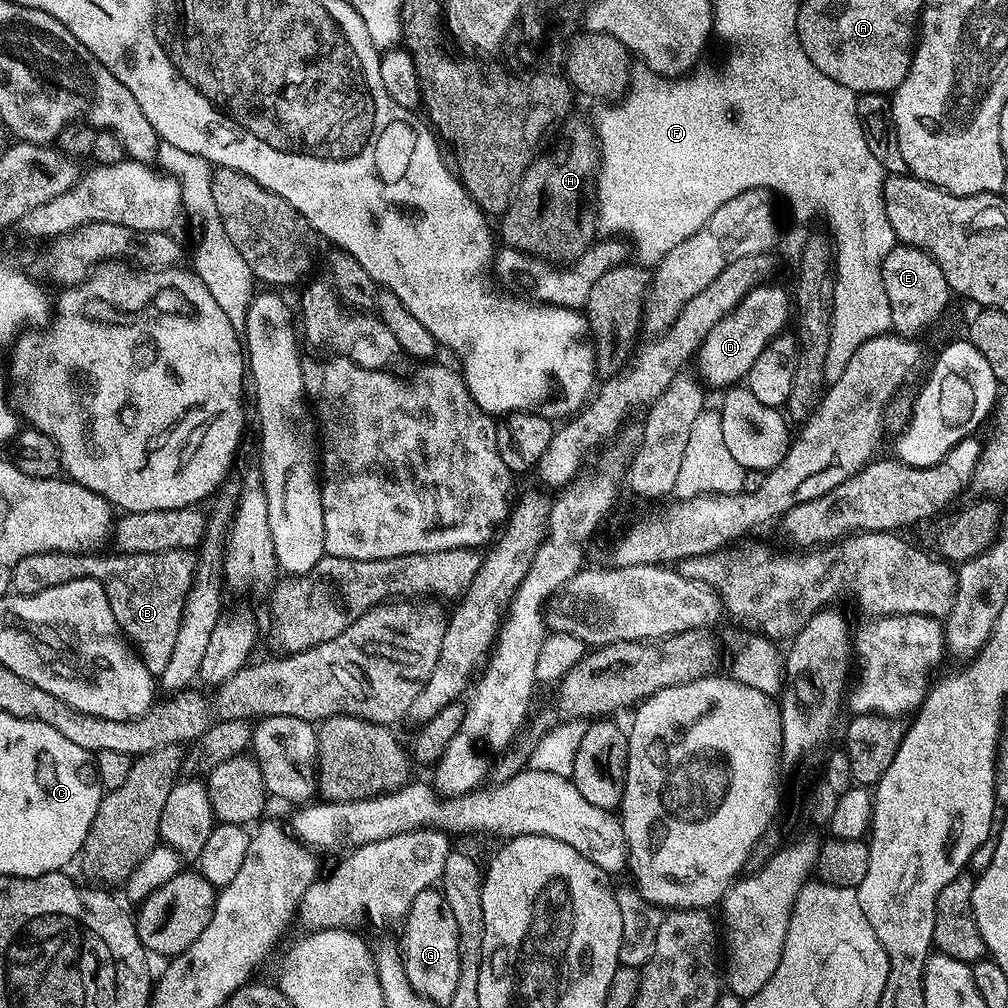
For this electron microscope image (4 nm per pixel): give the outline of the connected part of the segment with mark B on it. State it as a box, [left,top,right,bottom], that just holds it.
[10,548,197,674]

